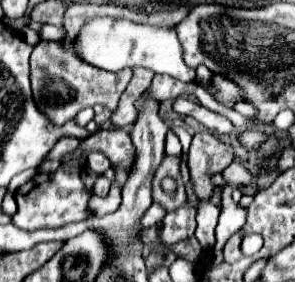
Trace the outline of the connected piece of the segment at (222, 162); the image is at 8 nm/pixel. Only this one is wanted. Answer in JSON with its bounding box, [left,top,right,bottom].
[189,133,235,201]

